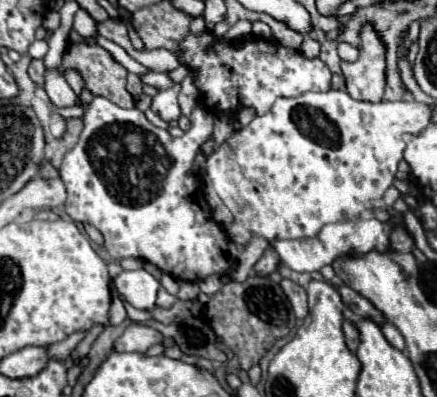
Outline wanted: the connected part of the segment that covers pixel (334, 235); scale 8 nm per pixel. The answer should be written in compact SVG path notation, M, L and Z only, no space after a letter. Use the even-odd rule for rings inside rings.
M356 218L348 222L338 222L338 224L326 224L318 236L308 238L308 240L282 240L282 242L272 242L276 254L280 260L296 270L296 272L316 272L326 264L332 264L336 258L346 258L346 256L364 256L368 252L390 252L390 236L386 232L386 226L376 220L376 218Z

